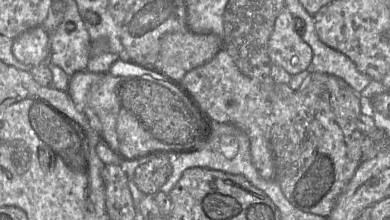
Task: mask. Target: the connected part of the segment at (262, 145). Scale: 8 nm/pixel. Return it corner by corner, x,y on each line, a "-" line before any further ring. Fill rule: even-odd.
225,48
208,63
189,71
178,81
198,106
218,123
232,124
250,140
252,162
265,180
275,179
275,162
269,142
270,103
254,81
243,75

